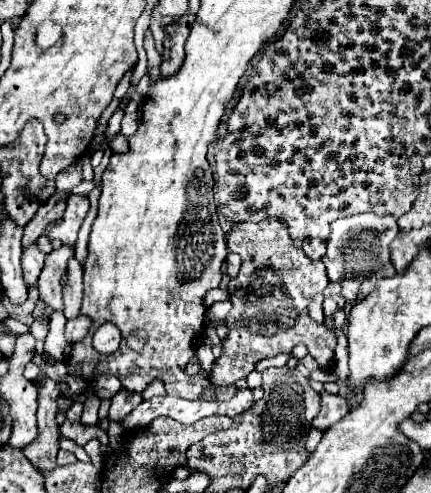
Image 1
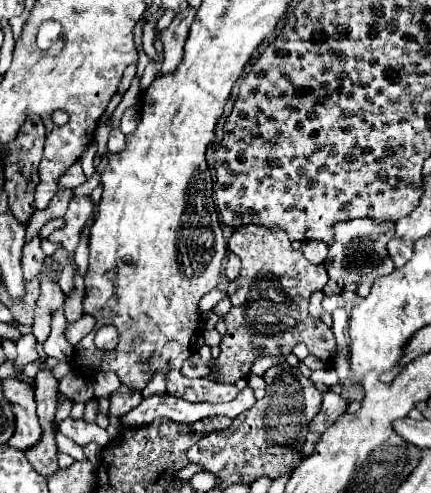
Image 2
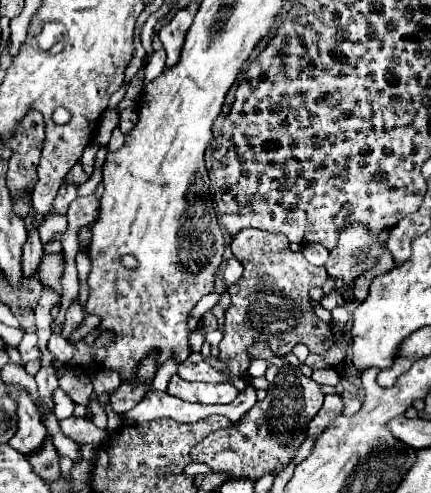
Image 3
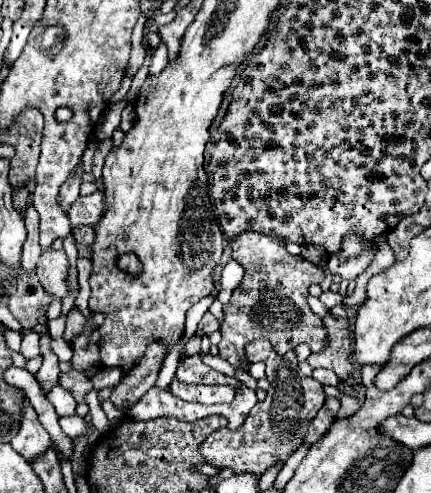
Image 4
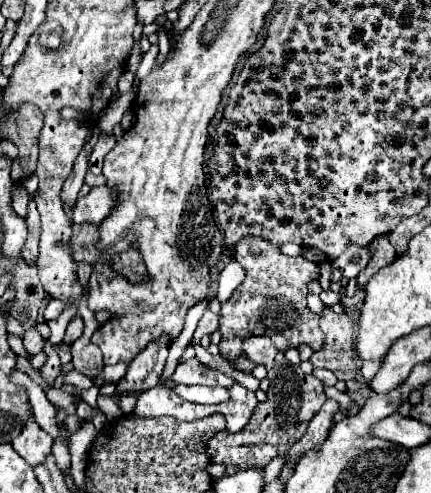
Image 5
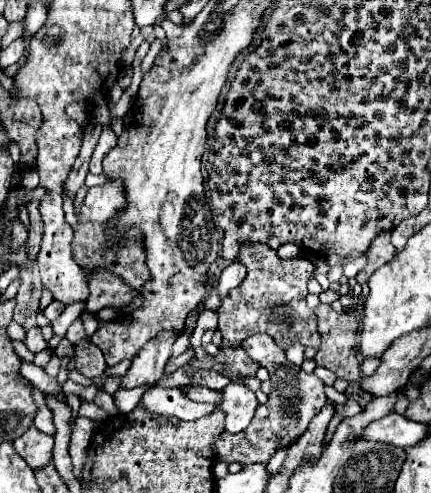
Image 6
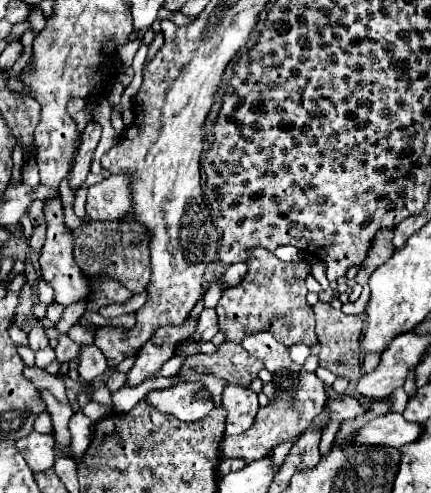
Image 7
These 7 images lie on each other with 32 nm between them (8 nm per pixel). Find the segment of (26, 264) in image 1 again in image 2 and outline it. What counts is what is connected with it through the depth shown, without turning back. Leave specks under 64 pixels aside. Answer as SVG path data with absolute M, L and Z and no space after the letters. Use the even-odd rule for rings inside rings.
M34 236L24 244L24 254L22 254L22 270L24 270L24 280L34 280L40 274L42 262L46 254L40 248L40 236Z

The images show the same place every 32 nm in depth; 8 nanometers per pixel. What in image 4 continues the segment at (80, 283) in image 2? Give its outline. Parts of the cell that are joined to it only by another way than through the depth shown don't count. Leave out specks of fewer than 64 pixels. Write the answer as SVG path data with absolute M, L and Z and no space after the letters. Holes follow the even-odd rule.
M72 308L70 314L68 314L68 322L66 322L66 330L64 330L64 340L72 342L76 336L82 334L84 326L86 326L84 316L78 312L78 308Z

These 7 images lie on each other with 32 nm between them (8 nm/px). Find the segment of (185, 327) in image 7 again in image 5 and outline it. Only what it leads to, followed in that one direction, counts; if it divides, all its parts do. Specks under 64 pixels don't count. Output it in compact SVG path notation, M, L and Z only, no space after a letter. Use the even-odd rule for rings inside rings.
M160 336L148 342L146 348L130 362L130 368L126 376L118 382L118 392L112 396L112 400L118 402L120 392L130 392L130 390L144 392L156 386L160 382L160 376L168 358L170 344L172 344L170 336Z

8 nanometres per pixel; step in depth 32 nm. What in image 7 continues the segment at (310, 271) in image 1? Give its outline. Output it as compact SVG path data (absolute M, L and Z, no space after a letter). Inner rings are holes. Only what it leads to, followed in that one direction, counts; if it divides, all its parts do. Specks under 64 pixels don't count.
M252 252L252 260L248 260L248 274L238 286L224 290L216 312L218 312L218 326L226 334L230 342L242 342L248 334L258 330L272 330L276 338L290 346L296 342L304 342L314 346L316 332L314 332L314 316L312 308L306 302L306 276L310 274L310 266L304 260L286 264L280 262L272 252Z

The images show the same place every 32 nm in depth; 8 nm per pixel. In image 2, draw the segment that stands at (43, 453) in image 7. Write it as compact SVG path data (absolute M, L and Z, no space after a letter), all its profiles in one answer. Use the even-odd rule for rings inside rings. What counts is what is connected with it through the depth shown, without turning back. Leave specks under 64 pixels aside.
M10 378L4 380L4 396L12 402L16 416L16 432L8 444L16 450L30 450L42 438L42 426L36 416L34 390L28 384Z

